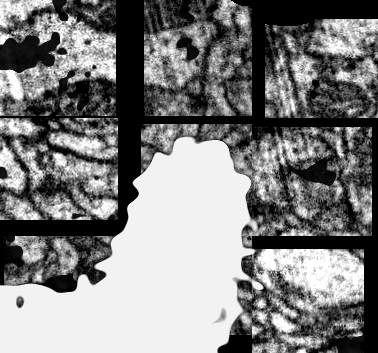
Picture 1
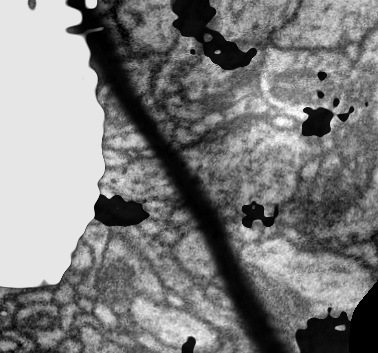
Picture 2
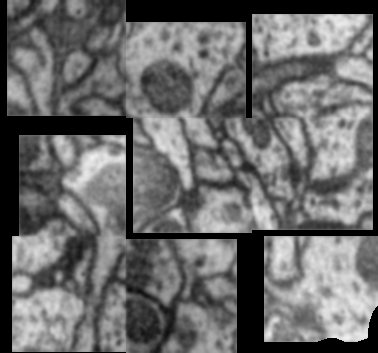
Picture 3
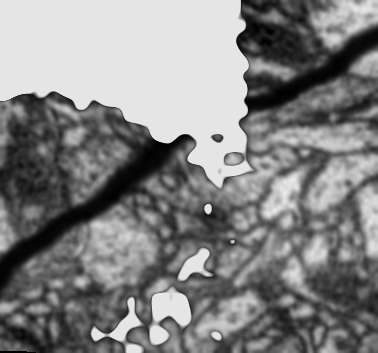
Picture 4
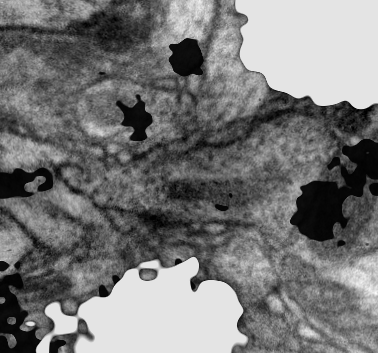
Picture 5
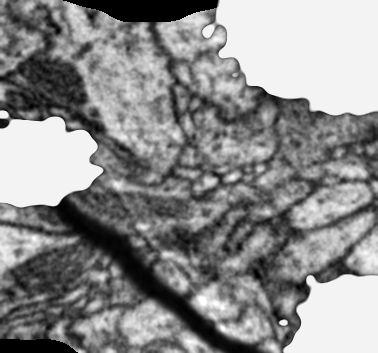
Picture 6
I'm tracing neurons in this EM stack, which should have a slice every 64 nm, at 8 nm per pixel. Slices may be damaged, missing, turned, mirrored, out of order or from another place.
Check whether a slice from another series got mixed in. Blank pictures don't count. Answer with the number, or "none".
3

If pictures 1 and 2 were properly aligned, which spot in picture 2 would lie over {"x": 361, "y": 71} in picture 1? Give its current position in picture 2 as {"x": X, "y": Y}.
{"x": 331, "y": 59}

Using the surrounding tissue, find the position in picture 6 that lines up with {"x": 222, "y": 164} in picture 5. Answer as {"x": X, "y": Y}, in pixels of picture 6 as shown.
{"x": 135, "y": 182}

